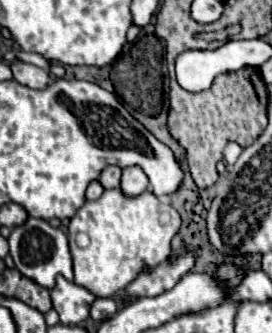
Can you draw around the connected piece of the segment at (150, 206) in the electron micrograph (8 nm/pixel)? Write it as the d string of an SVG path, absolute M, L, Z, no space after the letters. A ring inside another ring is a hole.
M120 188L104 190L104 194L98 200L94 200L94 202L88 200L76 212L76 216L70 220L70 226L68 226L70 252L72 252L72 260L74 260L74 282L102 298L116 294L118 290L126 288L144 266L156 266L170 256L170 240L178 232L178 228L180 228L180 214L172 206L162 204L150 190L146 190L138 196L126 196ZM78 232L88 234L90 244L86 248L76 246L74 238Z

